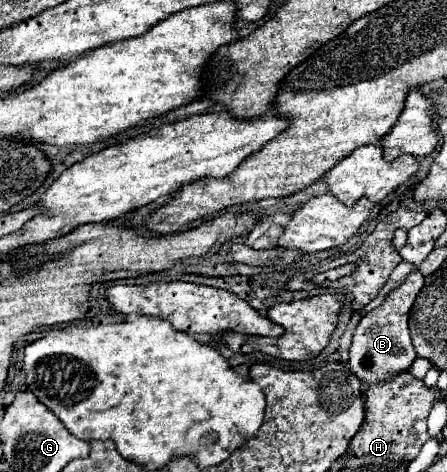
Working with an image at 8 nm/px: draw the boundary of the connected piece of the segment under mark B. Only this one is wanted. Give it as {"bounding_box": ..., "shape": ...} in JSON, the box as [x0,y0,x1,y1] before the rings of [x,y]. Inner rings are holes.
{"bounding_box":[348,270,424,388],"shape":[[[412,270],[406,276],[406,280],[398,284],[378,308],[364,314],[362,320],[358,322],[352,336],[348,364],[350,364],[350,370],[362,380],[362,388],[368,388],[368,384],[374,384],[376,380],[386,380],[388,374],[404,372],[414,362],[416,352],[410,350],[408,312],[422,286],[424,286],[424,276],[418,270]]]}

